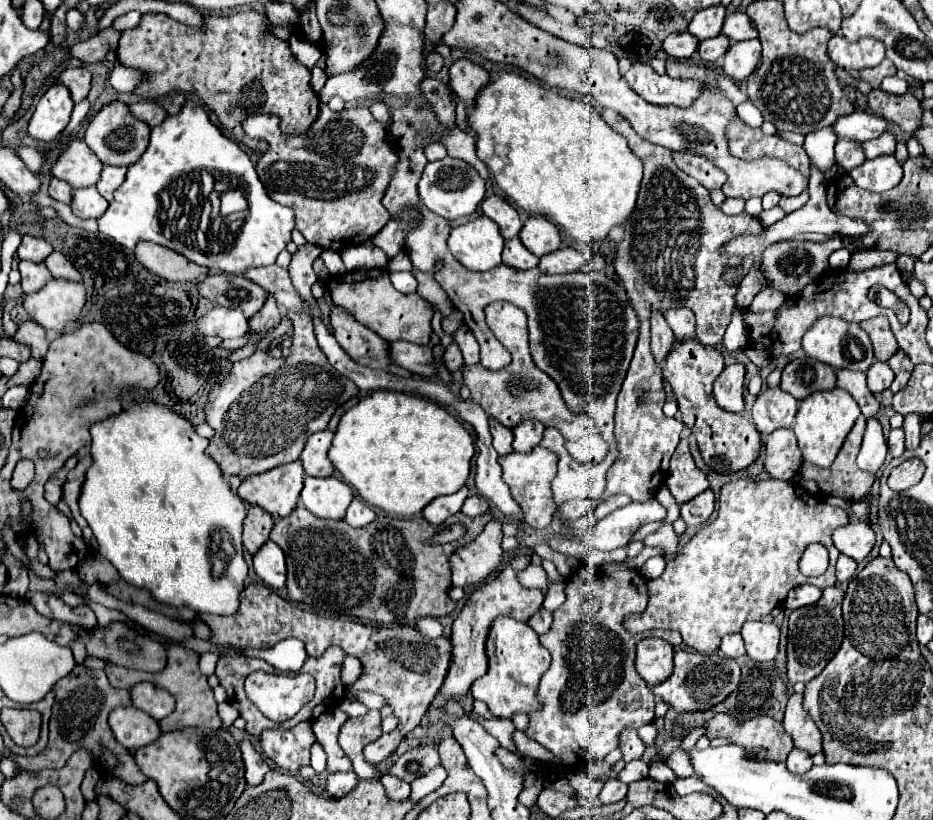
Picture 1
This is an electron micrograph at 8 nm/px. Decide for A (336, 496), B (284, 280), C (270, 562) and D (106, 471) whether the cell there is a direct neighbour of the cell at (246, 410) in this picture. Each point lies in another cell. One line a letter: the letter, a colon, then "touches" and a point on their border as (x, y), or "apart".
A: apart
B: touches (297, 312)
C: apart
D: touches (214, 460)

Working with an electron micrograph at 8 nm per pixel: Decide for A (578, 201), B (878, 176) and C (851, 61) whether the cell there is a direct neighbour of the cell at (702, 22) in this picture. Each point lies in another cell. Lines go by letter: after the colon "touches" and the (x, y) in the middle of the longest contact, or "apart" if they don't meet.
A: apart
B: apart
C: apart

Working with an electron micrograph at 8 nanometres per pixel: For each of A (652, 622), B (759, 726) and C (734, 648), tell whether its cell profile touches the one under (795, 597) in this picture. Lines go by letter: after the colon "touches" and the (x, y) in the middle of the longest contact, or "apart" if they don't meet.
A: touches (799, 585)
B: apart
C: apart

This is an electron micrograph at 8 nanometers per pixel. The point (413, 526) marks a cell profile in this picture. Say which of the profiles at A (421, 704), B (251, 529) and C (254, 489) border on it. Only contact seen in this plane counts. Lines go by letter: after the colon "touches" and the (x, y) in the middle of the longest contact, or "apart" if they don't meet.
A: touches (385, 624)
B: touches (272, 527)
C: touches (289, 513)

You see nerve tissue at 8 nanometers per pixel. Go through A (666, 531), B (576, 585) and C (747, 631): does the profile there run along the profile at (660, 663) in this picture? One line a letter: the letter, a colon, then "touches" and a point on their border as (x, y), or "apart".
A: apart
B: touches (653, 636)
C: apart

